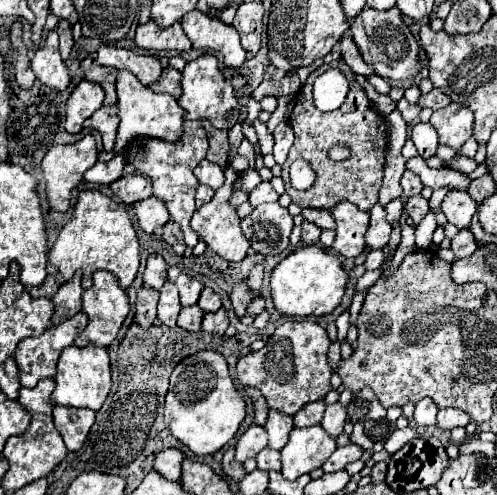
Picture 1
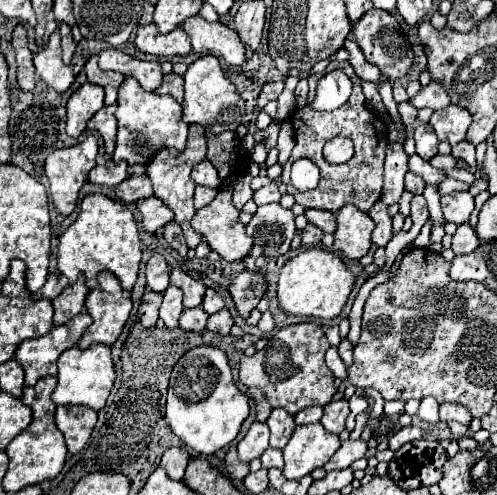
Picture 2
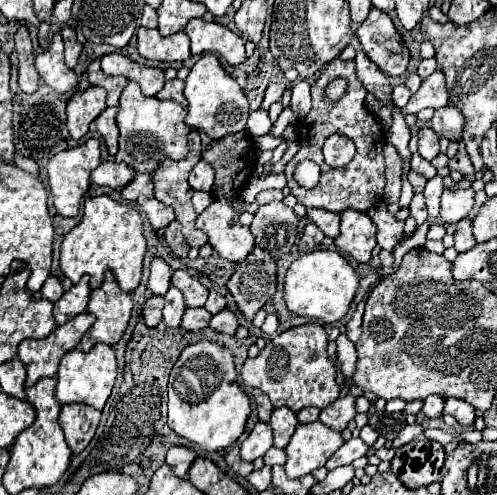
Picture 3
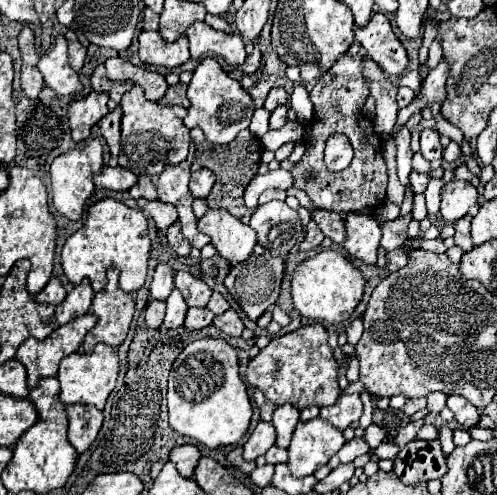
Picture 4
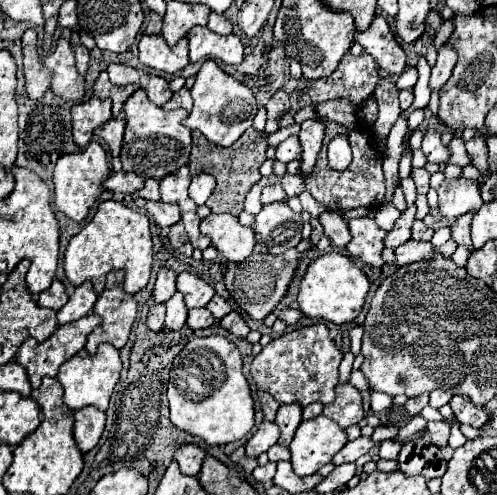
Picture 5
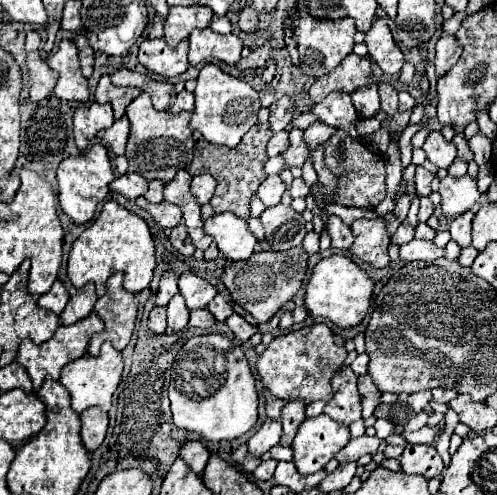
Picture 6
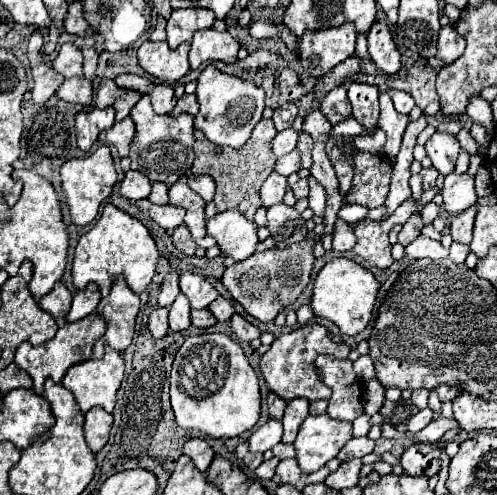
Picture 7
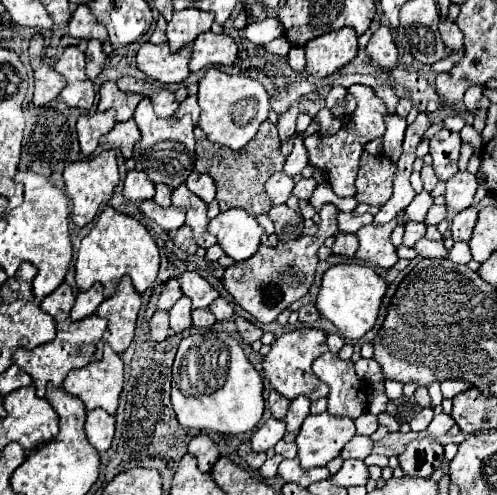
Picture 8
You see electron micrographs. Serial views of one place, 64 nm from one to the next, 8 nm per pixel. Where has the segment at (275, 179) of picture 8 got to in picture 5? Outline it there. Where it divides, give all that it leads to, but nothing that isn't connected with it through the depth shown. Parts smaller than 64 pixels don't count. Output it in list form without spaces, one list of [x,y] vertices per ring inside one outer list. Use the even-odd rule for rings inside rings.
[[[268,186],[262,190],[262,204],[282,202],[282,200],[286,200],[286,192],[282,190],[282,186]]]

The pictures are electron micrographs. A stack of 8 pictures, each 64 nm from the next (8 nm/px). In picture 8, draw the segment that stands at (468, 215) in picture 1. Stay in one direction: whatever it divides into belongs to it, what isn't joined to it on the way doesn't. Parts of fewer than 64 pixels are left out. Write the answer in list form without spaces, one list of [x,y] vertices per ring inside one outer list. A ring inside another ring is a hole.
[[[470,172],[454,174],[452,180],[446,182],[446,192],[444,192],[448,212],[456,214],[456,212],[462,212],[468,206],[472,206],[476,186],[478,186],[478,182],[476,182],[474,174],[470,174]]]

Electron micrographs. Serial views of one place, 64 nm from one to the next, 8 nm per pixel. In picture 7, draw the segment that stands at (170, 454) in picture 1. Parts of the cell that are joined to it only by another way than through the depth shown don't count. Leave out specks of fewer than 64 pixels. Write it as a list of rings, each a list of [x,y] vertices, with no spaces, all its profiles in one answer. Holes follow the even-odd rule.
[[[200,438],[188,440],[188,442],[184,444],[182,452],[194,462],[194,466],[196,466],[200,472],[206,472],[208,466],[210,466],[210,462],[212,462],[212,458],[214,458],[212,448],[210,448],[204,440],[200,440]]]

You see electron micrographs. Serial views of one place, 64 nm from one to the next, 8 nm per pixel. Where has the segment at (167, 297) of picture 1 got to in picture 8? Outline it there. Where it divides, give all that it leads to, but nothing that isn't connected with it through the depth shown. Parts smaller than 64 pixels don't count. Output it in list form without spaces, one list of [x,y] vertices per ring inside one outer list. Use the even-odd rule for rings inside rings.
[[[182,296],[182,298],[174,304],[174,308],[170,310],[170,328],[172,328],[172,332],[182,332],[182,330],[186,330],[186,328],[192,326],[190,312],[192,312],[190,300],[188,300],[186,296]]]

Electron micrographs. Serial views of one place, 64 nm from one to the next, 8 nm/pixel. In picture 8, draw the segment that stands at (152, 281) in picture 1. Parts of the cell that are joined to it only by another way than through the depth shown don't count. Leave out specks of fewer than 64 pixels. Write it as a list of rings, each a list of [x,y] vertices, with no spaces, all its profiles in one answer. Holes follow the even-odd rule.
[[[168,278],[168,282],[164,284],[164,288],[160,292],[158,308],[160,310],[170,310],[180,296],[182,296],[182,290],[180,290],[180,284],[178,284],[178,278]]]

